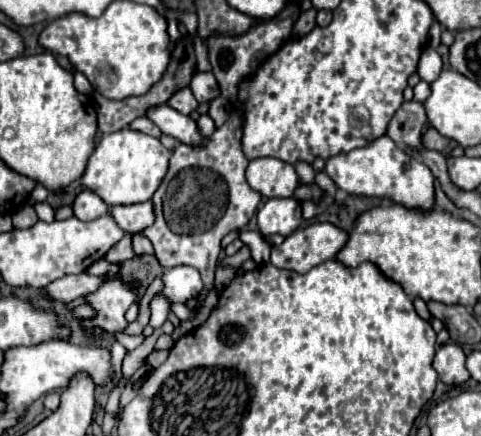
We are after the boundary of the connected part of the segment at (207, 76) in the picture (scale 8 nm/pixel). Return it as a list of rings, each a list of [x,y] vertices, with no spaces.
[[[197,72],[191,80],[191,90],[199,102],[211,102],[219,96],[219,84],[211,72]]]

